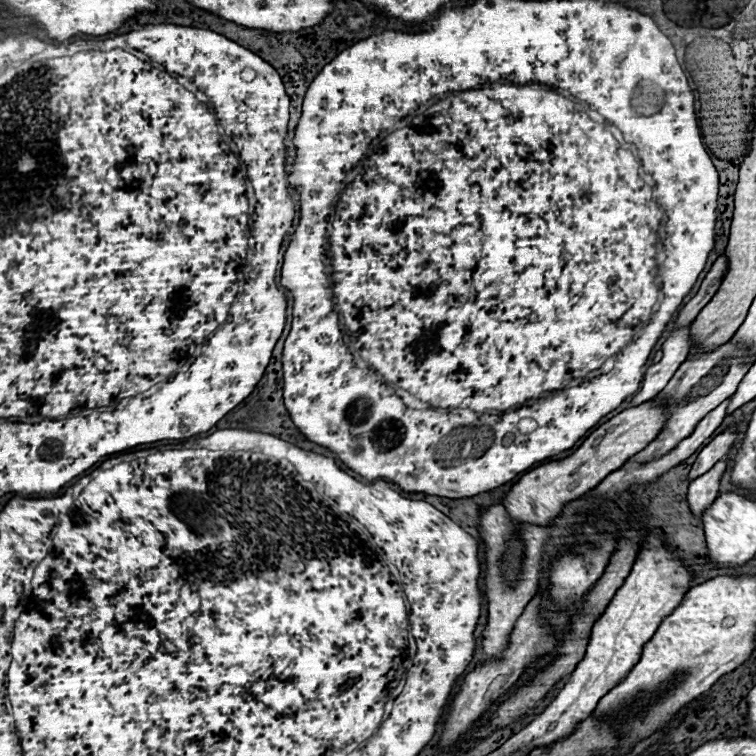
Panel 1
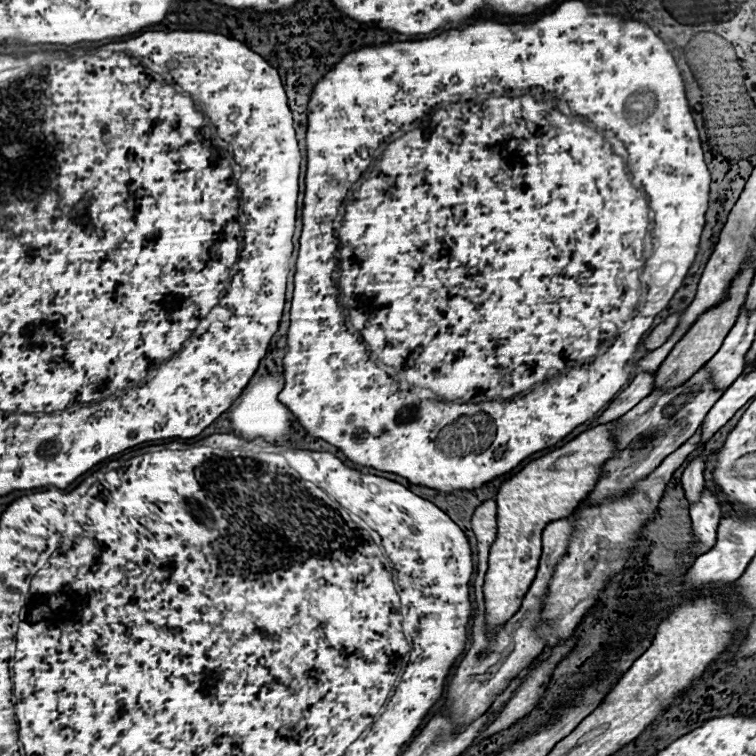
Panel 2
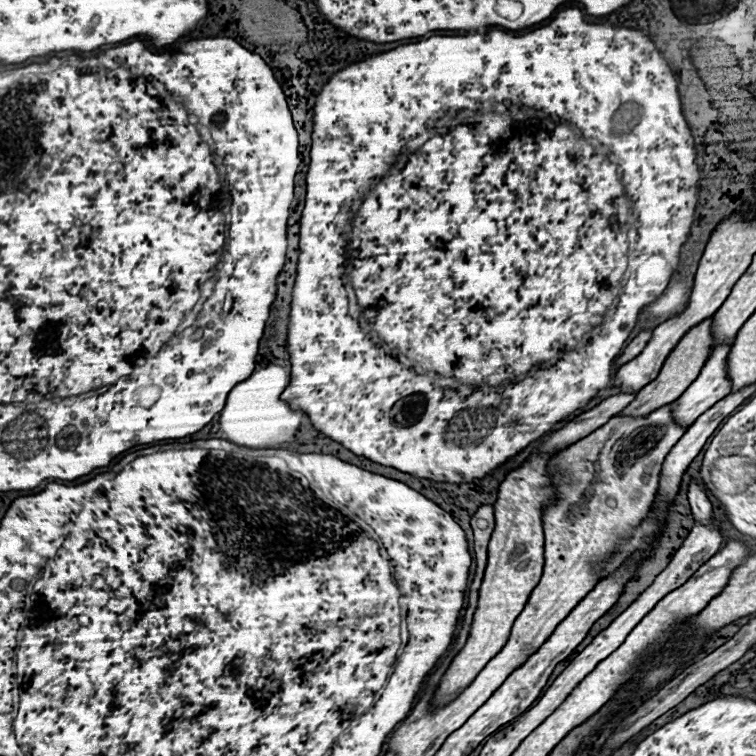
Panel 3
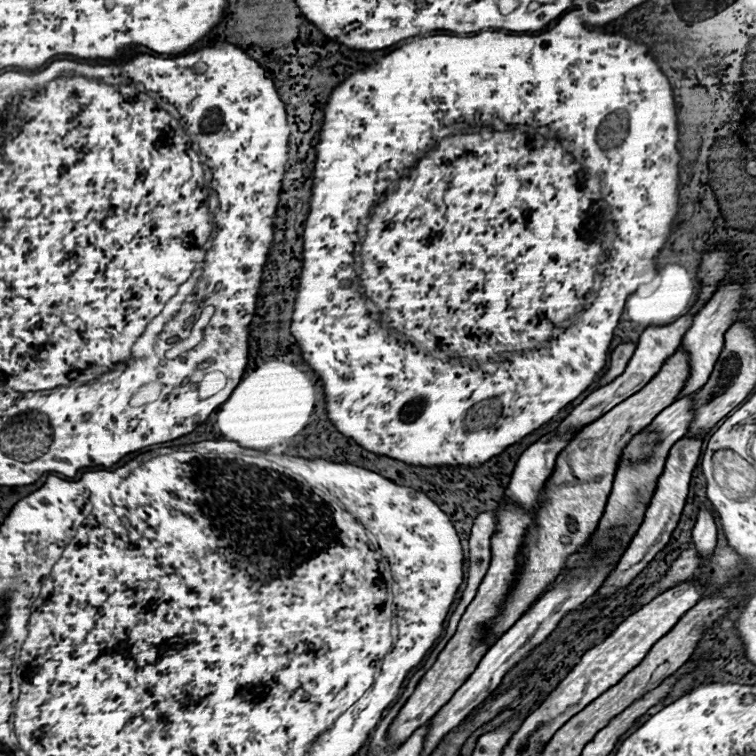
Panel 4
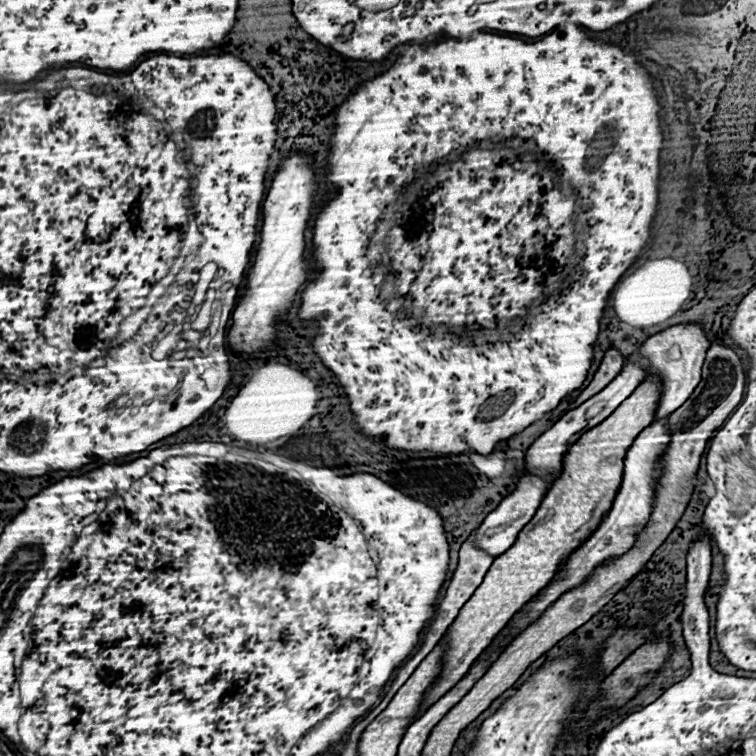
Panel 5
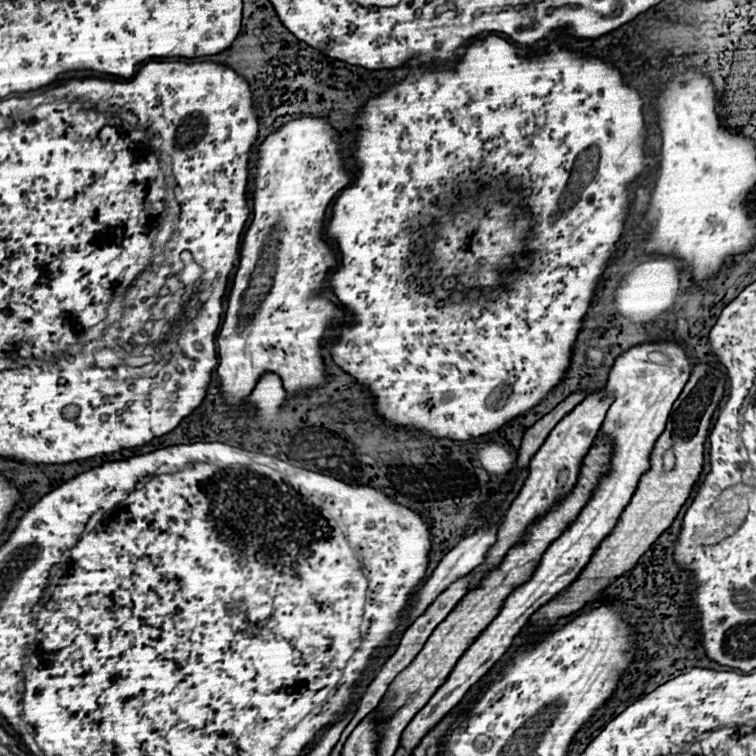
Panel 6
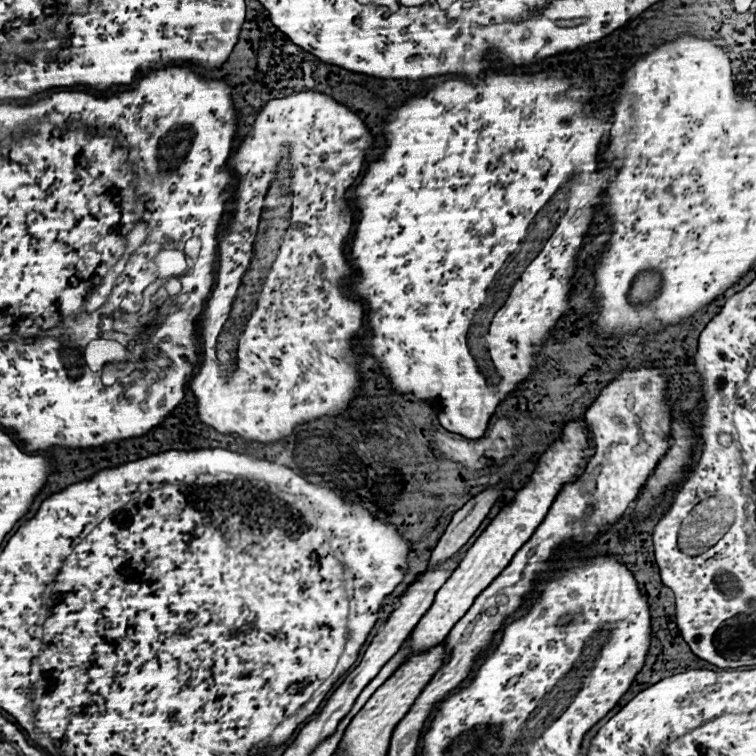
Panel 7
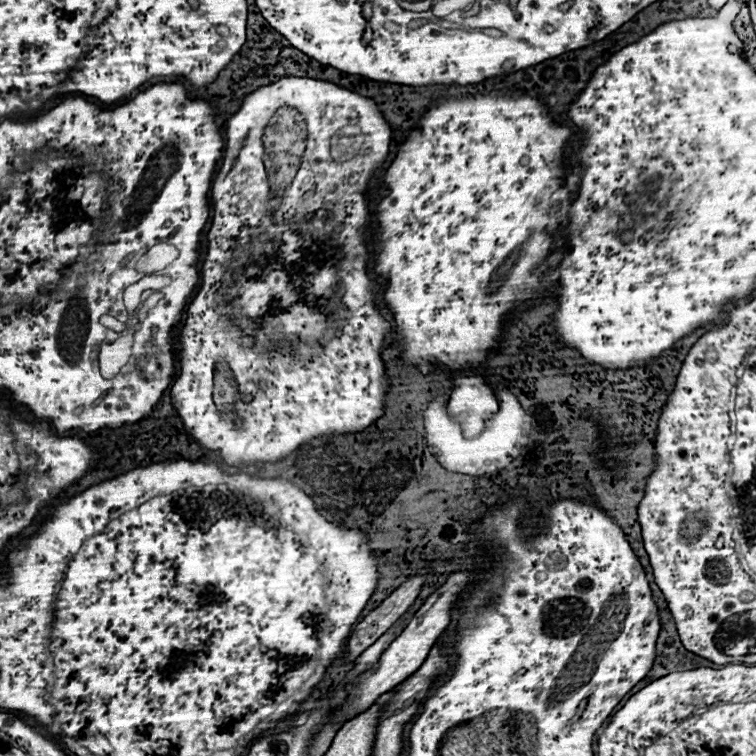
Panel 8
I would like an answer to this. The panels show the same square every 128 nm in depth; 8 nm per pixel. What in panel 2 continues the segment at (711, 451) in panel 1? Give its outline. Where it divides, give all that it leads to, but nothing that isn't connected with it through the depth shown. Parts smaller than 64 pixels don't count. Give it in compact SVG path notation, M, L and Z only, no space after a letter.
M696 458L682 474L682 486L688 502L698 502L704 490L704 458Z

